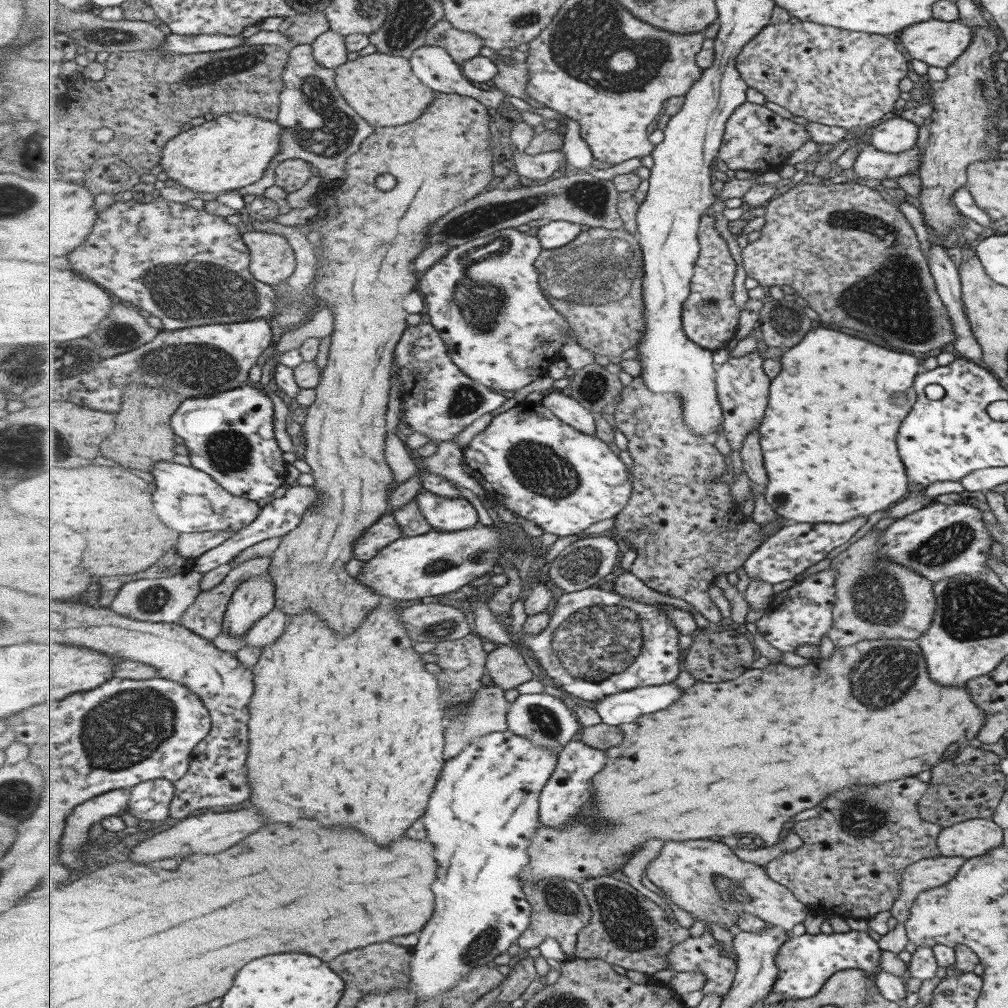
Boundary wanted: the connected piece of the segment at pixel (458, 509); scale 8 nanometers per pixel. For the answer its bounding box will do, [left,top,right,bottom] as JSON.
[415,488,479,531]

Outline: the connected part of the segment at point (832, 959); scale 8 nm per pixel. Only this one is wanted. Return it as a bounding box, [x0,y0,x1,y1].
[773,930,881,999]

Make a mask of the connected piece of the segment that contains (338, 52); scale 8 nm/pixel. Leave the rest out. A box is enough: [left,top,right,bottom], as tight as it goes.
[313,31,349,69]

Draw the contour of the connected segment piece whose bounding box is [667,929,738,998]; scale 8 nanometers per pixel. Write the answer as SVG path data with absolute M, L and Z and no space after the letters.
M707 929L702 935L687 938L685 942L679 944L669 955L669 968L674 972L697 972L700 970L705 976L705 985L701 988L703 994L721 993L723 998L729 994L735 977L738 975L738 961L731 958L731 954L725 951L727 949L722 942L713 938Z

